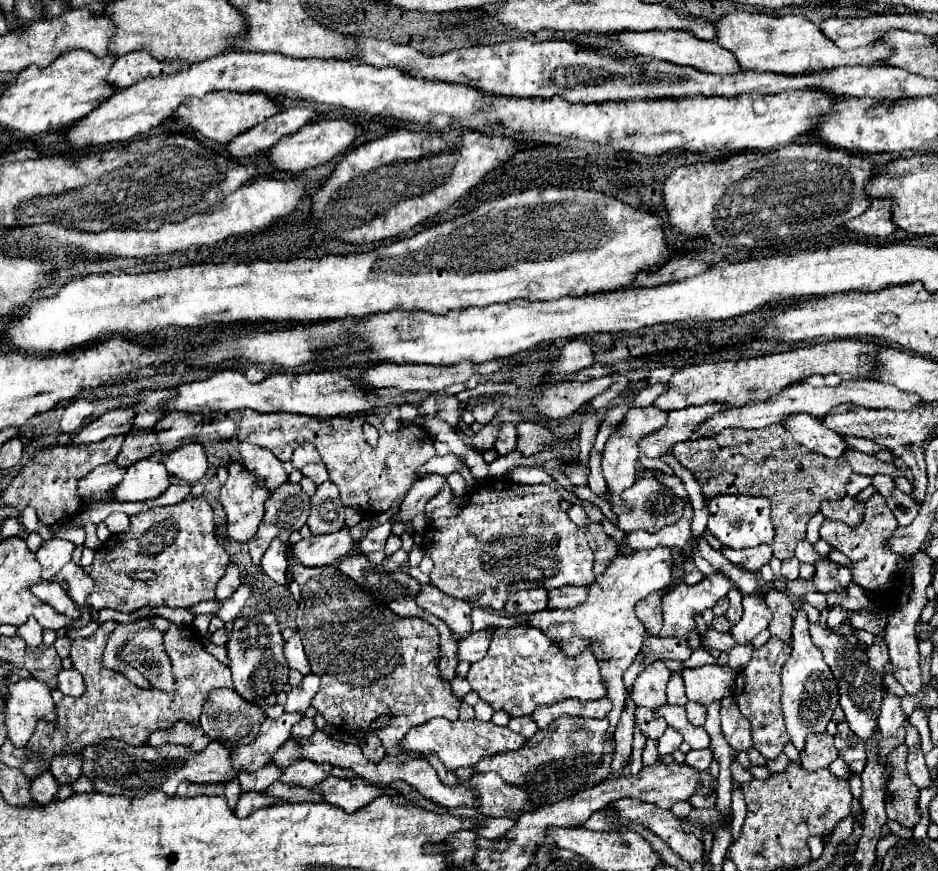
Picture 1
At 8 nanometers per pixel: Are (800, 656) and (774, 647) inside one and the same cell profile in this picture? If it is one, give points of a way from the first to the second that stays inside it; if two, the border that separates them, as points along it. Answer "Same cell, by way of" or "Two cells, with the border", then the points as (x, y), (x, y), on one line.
Two cells, with the border (790, 644), (791, 653), (788, 657), (787, 662), (785, 662), (785, 665), (783, 666), (781, 672), (781, 702), (784, 721), (789, 735)

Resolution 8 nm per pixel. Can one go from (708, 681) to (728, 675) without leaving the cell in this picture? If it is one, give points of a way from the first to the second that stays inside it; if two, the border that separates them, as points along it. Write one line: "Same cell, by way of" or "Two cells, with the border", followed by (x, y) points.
Same cell, by way of (718, 677)

